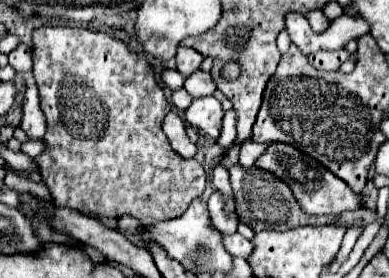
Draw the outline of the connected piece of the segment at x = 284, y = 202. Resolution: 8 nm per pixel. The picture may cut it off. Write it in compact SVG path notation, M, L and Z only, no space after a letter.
M234 165L234 167L230 167L230 185L232 185L232 189L234 189L236 213L238 213L240 223L252 227L256 233L258 233L258 231L264 231L264 229L288 231L288 229L294 229L294 227L300 227L300 225L328 225L328 223L334 223L334 215L322 215L322 217L318 217L318 215L306 215L306 213L298 207L298 203L296 203L292 191L290 191L290 187L288 187L284 181L280 181L276 175L272 175L272 173L264 171L264 169L258 169L258 167L244 169L242 165Z

